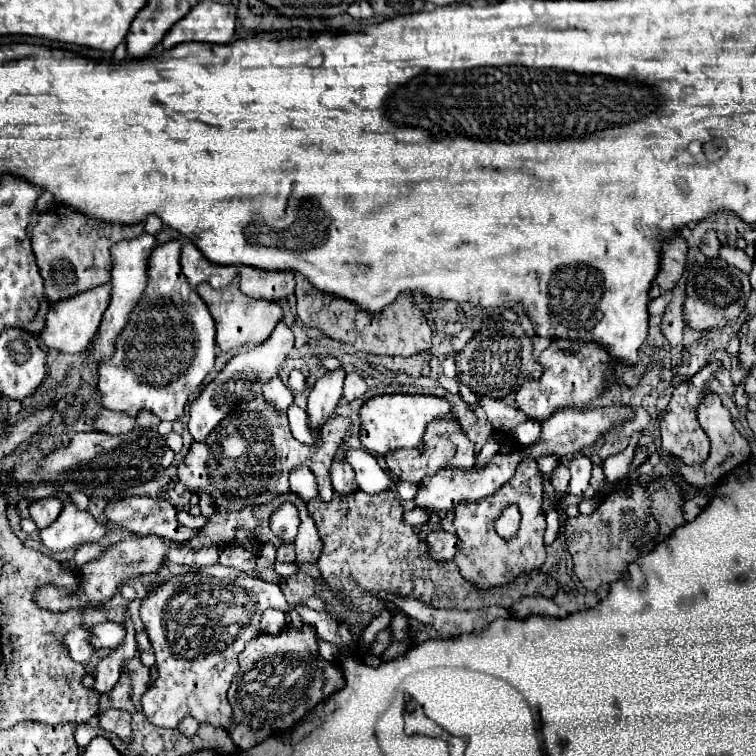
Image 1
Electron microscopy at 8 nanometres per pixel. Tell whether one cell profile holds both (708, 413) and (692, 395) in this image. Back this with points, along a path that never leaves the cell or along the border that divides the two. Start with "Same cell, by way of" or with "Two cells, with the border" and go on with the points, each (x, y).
Two cells, with the border (672, 459), (680, 460), (689, 466), (701, 465), (708, 459), (711, 449), (710, 440), (698, 421), (697, 412), (707, 390)

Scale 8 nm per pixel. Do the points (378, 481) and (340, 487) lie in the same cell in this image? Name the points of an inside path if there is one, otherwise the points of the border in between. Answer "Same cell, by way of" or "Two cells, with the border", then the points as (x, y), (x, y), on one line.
Two cells, with the border (339, 458), (341, 460), (347, 461), (348, 465), (352, 467), (353, 472), (355, 473), (358, 489)

